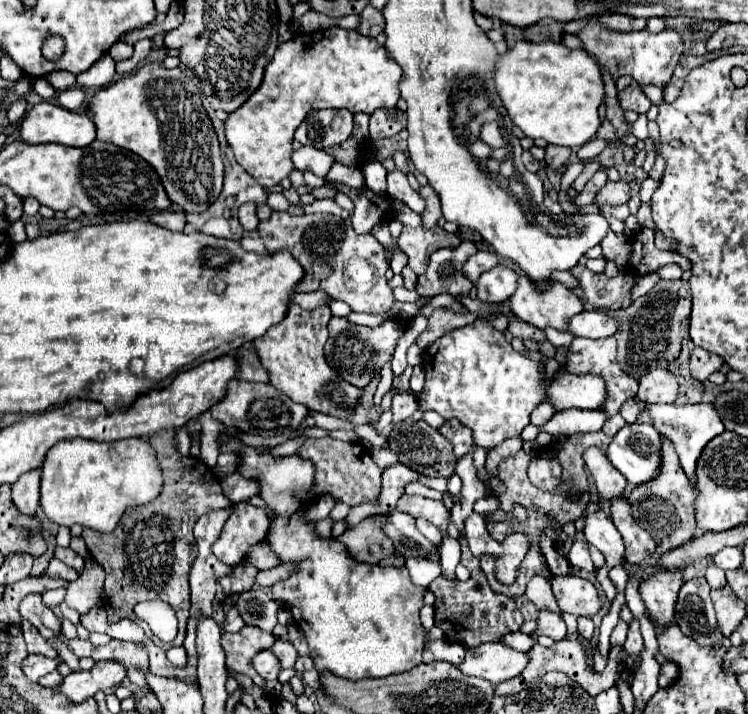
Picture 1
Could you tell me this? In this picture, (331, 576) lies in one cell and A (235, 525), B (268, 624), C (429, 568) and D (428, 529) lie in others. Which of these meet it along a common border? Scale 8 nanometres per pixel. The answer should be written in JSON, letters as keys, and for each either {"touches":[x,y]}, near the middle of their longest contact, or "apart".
{"A":{"touches":[267,529]},"B":{"touches":[275,601]},"C":{"touches":[412,581]},"D":"apart"}

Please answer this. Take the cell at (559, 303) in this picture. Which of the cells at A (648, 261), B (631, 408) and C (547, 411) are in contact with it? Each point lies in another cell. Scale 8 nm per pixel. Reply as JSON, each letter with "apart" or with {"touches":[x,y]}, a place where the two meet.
{"A":"apart","B":"apart","C":"apart"}

